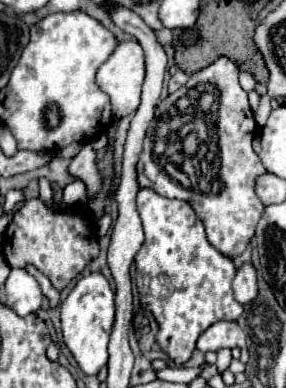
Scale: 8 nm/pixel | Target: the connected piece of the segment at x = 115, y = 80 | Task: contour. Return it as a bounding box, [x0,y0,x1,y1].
[96,39,144,119]

